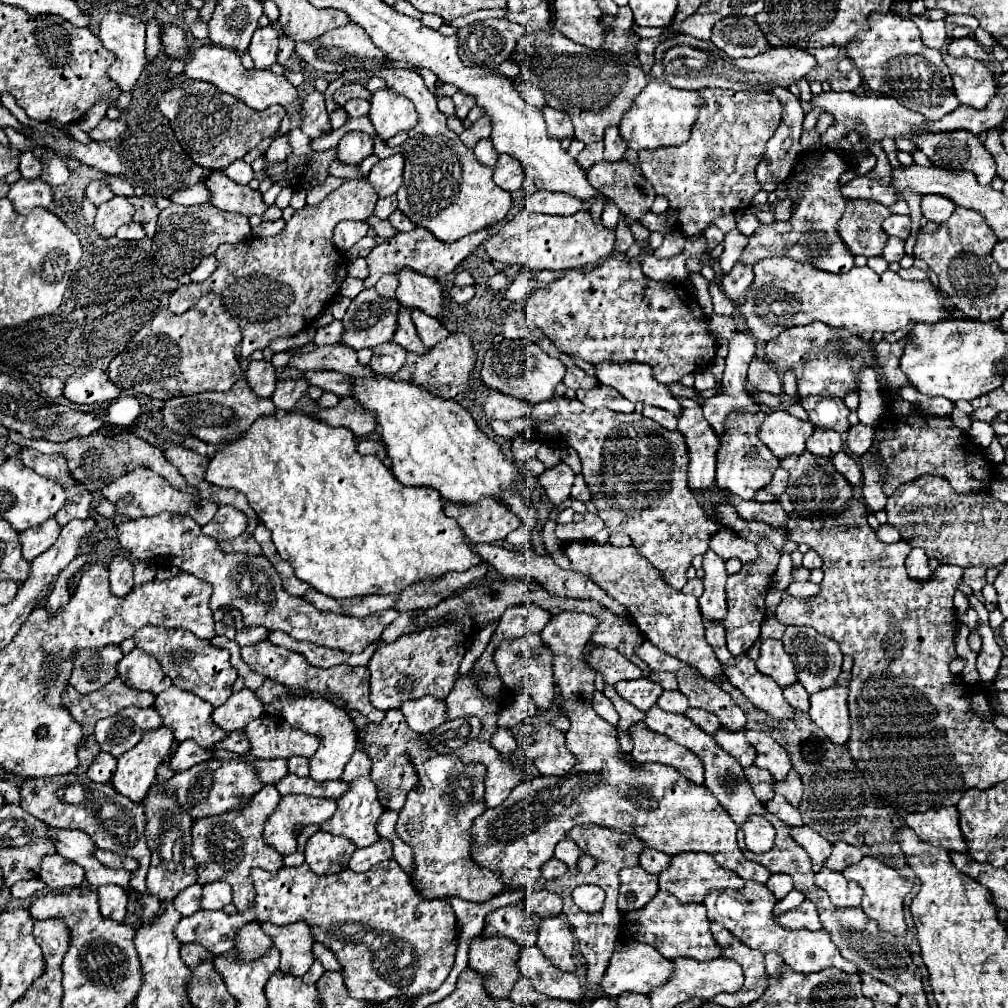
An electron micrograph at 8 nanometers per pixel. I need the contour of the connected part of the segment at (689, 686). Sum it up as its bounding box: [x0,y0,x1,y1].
[676,668,746,730]

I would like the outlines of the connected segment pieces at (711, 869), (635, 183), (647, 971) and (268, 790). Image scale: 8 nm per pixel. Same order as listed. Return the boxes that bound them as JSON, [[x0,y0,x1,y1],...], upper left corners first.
[[660,852,744,904],[588,160,656,220],[600,938,672,998],[192,784,284,912]]

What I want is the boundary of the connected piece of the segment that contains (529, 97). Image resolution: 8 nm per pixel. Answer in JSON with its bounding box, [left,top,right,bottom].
[514,78,546,110]

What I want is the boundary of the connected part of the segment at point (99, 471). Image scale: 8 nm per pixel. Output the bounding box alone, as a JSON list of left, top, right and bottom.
[8,432,196,494]

